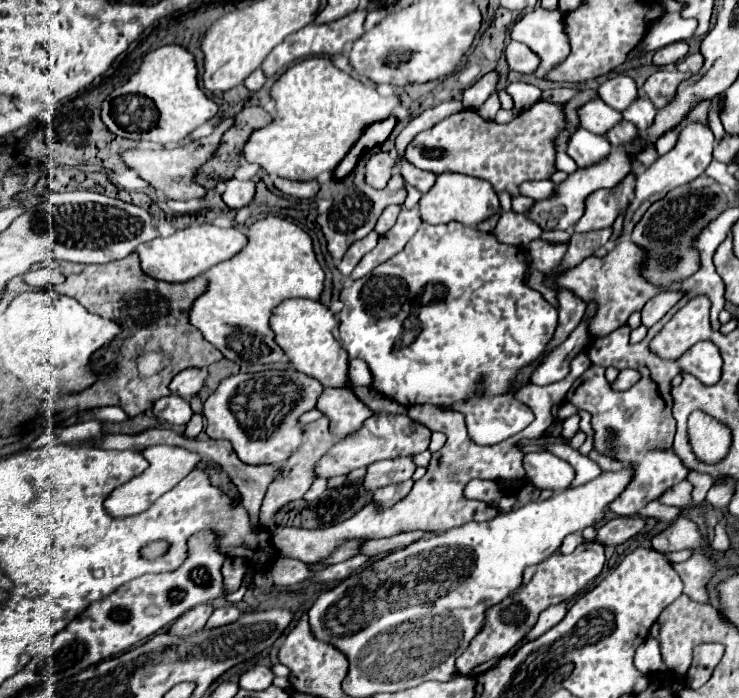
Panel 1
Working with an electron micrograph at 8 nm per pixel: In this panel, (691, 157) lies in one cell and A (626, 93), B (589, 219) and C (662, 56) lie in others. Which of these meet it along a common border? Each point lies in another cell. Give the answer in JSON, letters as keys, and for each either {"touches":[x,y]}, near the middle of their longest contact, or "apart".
{"A":"apart","B":{"touches":[634,190]},"C":"apart"}

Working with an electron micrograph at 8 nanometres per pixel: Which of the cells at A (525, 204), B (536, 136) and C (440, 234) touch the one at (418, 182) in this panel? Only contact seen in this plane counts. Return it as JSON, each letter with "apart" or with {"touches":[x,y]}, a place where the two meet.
{"A":"apart","B":{"touches":[419,167]},"C":"apart"}

